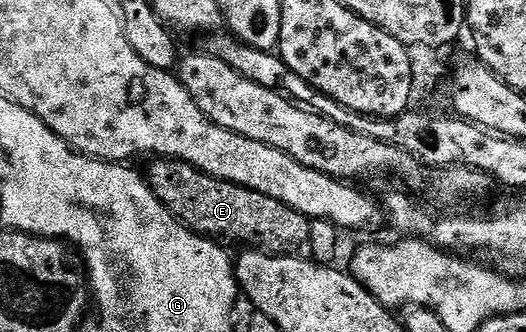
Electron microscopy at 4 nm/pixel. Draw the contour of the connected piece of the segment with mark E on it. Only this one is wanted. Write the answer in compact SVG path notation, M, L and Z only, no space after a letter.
M171 157L151 160L149 165L150 170L145 170L144 176L156 199L160 199L172 216L198 236L209 237L219 243L235 241L242 245L238 247L260 249L264 253L273 253L275 257L301 257L309 250L311 218L280 203L280 199L216 179Z

